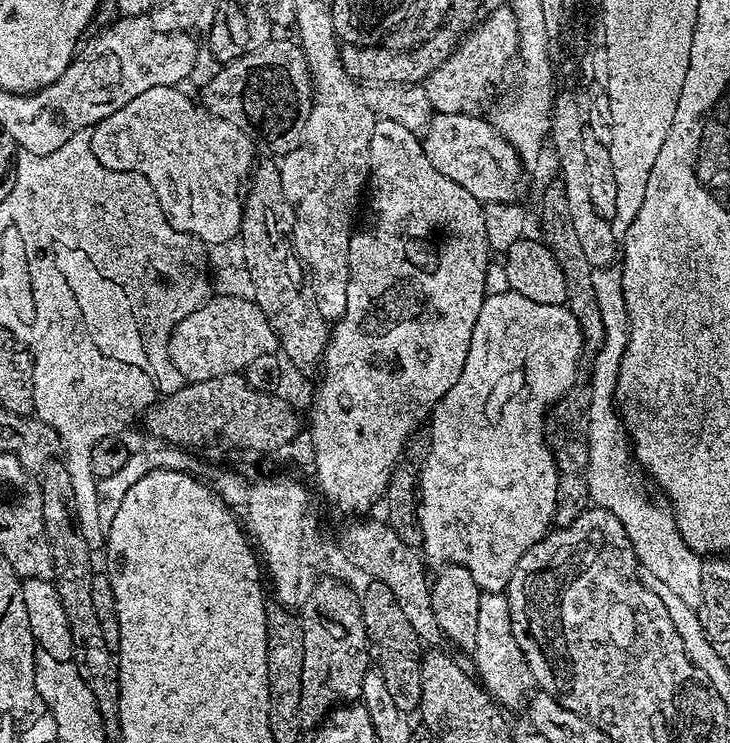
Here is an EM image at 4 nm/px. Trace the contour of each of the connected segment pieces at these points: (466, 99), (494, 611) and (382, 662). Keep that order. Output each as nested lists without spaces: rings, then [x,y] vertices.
[[[505,6],[496,11],[496,15],[480,28],[472,39],[468,40],[456,56],[452,56],[444,69],[436,72],[432,80],[428,80],[426,96],[436,112],[454,114],[463,112],[467,104],[480,104],[492,92],[492,87],[504,76],[511,60],[517,59],[520,50],[518,38],[518,18],[512,7]]]
[[[481,591],[478,602],[478,630],[474,634],[474,646],[470,650],[470,655],[479,683],[501,709],[525,707],[530,689],[533,687],[532,675],[526,666],[526,658],[522,650],[518,650],[514,634],[510,630],[507,595]]]
[[[368,580],[365,585],[364,589],[362,587],[359,589],[358,595],[362,622],[366,626],[371,663],[374,665],[375,671],[380,672],[386,681],[386,687],[390,689],[394,706],[398,706],[398,710],[402,710],[405,714],[415,713],[420,707],[420,695],[422,694],[421,637],[417,636],[414,626],[410,626],[406,613],[398,607],[394,594],[383,582]]]

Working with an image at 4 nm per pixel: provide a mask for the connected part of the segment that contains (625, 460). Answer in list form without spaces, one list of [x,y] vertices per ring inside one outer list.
[[[614,266],[597,268],[593,271],[592,282],[598,314],[602,316],[604,335],[599,341],[600,349],[592,360],[592,389],[588,392],[588,408],[586,404],[588,500],[597,508],[610,510],[610,514],[618,518],[622,530],[626,530],[626,538],[630,538],[630,546],[634,546],[637,565],[650,570],[676,597],[682,598],[686,605],[695,609],[700,605],[702,590],[701,557],[686,546],[676,525],[676,517],[671,511],[667,507],[659,508],[644,493],[644,488],[636,477],[638,468],[616,402],[618,366],[628,341],[628,315],[624,296],[612,296],[612,292],[622,292],[621,274]]]

